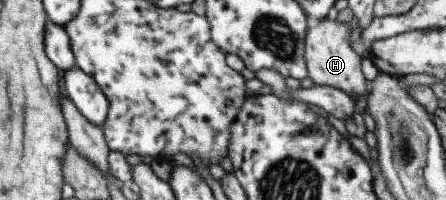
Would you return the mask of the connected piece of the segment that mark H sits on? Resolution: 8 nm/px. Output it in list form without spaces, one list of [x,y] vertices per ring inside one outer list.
[[[332,18],[309,23],[304,37],[303,57],[306,76],[310,78],[312,84],[338,89],[350,96],[354,103],[366,92],[368,81],[361,71],[362,58],[348,45],[348,24],[337,23]]]

